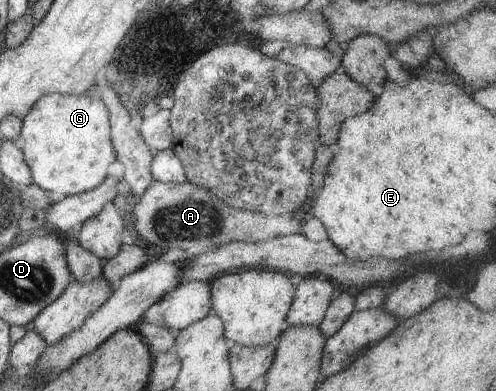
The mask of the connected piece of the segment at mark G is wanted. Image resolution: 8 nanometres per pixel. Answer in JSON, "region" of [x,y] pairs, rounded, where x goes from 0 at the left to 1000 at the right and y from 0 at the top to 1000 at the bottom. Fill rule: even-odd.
{"region":[[[190,235],[159,246],[99,238],[81,251],[44,307],[38,376],[60,430],[65,463],[79,481],[131,504],[147,501],[196,481],[218,453],[218,427],[234,409],[222,353],[228,320],[212,263]]]}

